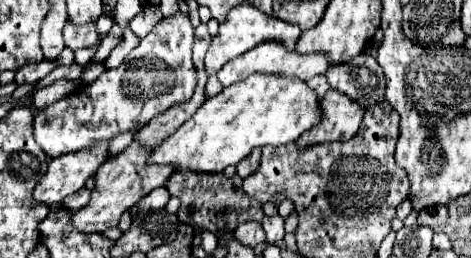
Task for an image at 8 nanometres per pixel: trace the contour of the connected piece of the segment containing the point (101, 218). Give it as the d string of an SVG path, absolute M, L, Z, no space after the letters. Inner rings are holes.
M132 141L122 153L118 153L116 157L110 157L110 159L106 159L106 163L102 163L102 167L96 173L96 189L92 191L90 203L72 215L72 223L78 231L104 233L106 229L116 227L124 209L136 205L152 189L166 185L168 177L174 171L170 171L170 167L162 167L162 165L146 165L150 151L154 151L154 147L146 147L140 141Z

